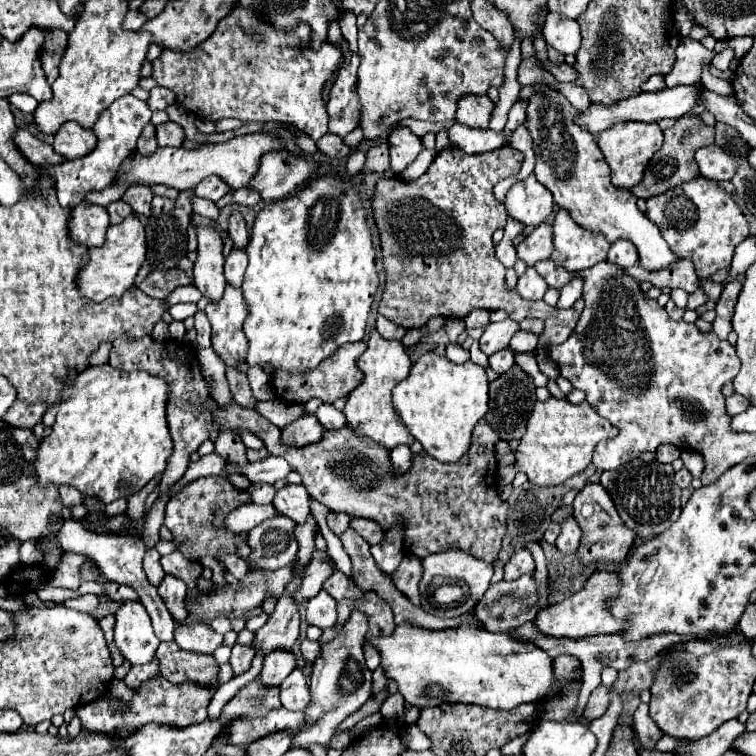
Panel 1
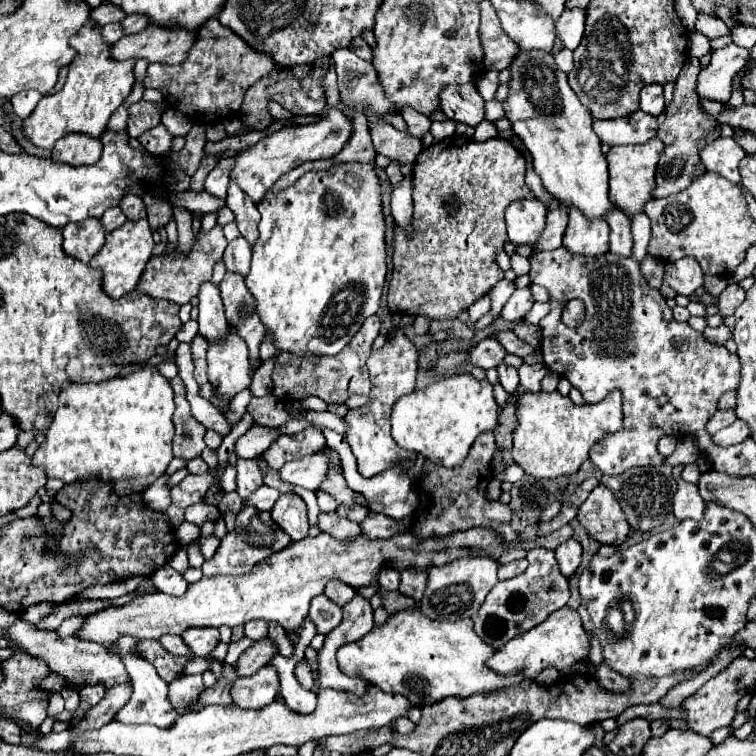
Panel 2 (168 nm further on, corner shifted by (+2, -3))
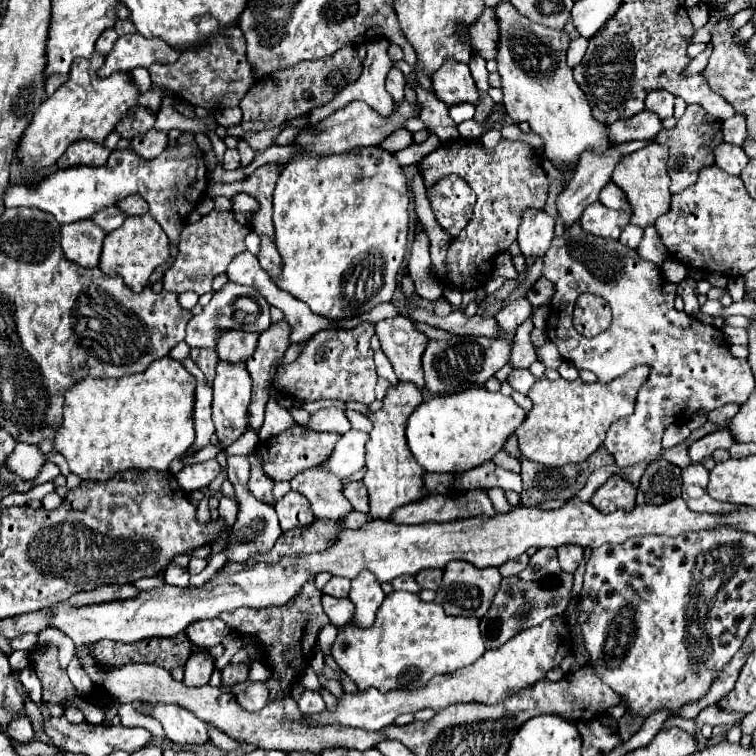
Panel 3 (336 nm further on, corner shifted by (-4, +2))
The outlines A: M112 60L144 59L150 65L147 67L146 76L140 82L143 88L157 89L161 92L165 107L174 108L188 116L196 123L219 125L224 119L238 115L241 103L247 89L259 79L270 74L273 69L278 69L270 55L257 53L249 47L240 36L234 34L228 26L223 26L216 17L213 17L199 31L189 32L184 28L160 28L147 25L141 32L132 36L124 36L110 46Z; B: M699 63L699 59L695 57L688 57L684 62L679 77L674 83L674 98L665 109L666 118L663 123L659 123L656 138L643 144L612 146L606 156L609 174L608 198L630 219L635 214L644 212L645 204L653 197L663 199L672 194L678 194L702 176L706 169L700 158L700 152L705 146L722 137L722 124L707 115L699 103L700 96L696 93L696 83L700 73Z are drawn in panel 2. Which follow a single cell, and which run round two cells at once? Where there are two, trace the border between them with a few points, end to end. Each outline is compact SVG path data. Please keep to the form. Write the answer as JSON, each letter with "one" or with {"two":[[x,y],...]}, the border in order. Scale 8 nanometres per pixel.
{"A":{"two":[[197,31],[194,41],[188,48],[183,61],[177,64],[150,63]]},"B":{"two":[[656,136],[664,147],[655,169],[655,186],[651,191],[654,196]]}}

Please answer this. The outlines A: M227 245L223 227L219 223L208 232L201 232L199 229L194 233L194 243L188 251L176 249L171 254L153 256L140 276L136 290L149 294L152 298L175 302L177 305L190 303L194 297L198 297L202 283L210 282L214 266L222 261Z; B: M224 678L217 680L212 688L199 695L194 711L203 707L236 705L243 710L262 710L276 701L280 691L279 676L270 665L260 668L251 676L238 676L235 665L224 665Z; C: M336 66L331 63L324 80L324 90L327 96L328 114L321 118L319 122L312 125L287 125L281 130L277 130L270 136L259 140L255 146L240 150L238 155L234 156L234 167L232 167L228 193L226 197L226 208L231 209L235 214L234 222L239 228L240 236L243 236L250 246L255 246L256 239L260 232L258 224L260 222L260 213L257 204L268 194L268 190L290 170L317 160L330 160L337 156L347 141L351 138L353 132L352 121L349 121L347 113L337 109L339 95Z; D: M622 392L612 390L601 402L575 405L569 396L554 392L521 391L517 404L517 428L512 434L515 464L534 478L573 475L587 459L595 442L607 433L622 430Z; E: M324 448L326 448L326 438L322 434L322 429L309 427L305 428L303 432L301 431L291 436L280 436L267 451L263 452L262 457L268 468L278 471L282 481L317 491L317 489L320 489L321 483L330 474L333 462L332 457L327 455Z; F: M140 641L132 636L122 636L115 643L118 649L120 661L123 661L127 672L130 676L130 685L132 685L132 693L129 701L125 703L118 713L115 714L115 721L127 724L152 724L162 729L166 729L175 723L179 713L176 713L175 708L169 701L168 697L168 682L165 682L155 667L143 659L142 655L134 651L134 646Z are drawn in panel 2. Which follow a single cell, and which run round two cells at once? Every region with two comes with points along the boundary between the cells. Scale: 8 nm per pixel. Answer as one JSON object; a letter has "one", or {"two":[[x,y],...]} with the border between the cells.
{"A":"one","B":{"two":[[237,674],[230,681],[229,693],[234,704]]},"C":{"two":[[230,179],[232,178],[235,181],[255,205]]},"D":"one","E":{"two":[[323,451],[319,450],[298,459],[287,461],[277,470]]},"F":"one"}

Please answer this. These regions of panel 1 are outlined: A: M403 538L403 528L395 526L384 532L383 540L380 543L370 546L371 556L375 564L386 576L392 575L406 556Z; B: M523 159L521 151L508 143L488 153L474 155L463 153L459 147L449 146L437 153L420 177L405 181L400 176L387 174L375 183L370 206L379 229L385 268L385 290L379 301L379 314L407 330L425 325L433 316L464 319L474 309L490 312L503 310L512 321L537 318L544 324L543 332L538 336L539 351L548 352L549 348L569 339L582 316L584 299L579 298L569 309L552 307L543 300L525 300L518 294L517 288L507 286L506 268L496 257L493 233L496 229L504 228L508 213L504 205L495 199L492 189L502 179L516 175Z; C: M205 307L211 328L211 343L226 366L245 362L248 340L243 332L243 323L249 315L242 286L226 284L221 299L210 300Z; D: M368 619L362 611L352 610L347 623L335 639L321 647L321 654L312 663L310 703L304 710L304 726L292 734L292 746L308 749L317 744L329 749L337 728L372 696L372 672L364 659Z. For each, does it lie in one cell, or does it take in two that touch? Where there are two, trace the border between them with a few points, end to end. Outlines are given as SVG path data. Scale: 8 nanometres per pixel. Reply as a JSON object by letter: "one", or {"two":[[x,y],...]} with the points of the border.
{"A":"one","B":"one","C":"one","D":"one"}

